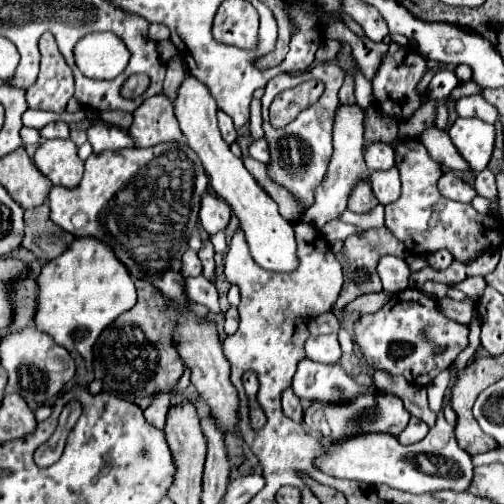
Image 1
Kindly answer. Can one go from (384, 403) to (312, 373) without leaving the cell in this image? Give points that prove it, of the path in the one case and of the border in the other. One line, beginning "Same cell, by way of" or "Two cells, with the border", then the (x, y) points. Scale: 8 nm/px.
Two cells, with the border (307, 404), (321, 403), (325, 406), (342, 406), (346, 403), (351, 403), (353, 400), (358, 399), (359, 396), (378, 395), (378, 393)

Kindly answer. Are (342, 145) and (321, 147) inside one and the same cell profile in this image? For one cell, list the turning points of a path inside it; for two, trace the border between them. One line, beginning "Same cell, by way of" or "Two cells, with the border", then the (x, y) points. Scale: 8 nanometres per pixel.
Two cells, with the border (306, 209), (313, 205), (315, 188), (323, 181), (331, 161), (331, 156), (333, 155), (332, 125), (336, 109), (340, 104)

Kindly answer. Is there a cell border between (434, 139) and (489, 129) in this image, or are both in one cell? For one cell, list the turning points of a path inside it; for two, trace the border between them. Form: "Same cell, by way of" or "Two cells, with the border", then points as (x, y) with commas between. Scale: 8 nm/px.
Two cells, with the border (448, 131), (451, 142), (455, 144), (459, 154), (470, 164), (474, 172)

